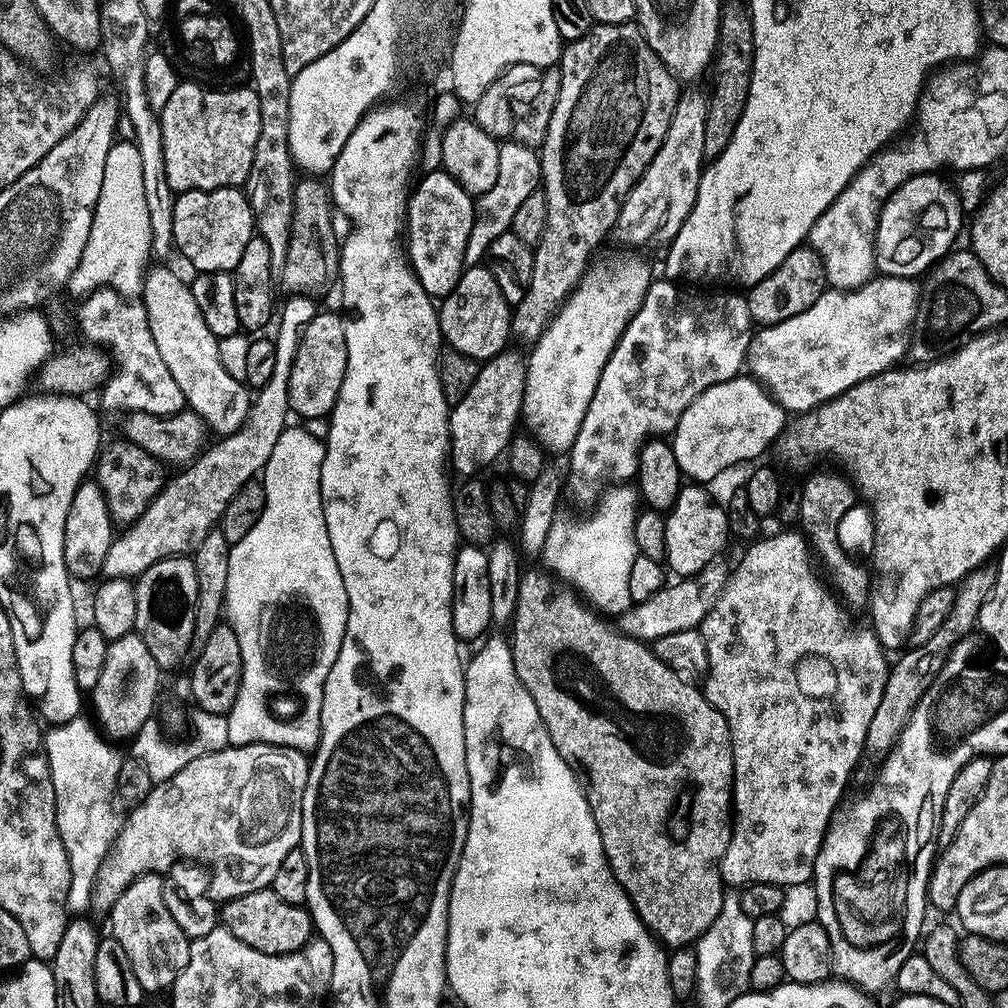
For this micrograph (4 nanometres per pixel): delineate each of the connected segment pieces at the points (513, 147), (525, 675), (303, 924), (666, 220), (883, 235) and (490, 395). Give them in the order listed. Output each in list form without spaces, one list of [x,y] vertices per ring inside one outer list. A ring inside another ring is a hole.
[[[504,142],[498,150],[498,182],[486,190],[486,194],[475,197],[476,217],[470,230],[470,242],[466,242],[464,263],[476,266],[487,257],[488,248],[498,238],[498,234],[509,231],[514,214],[518,214],[518,206],[522,206],[525,198],[530,198],[542,184],[540,175],[540,157],[537,149],[527,148],[515,142]]]
[[[544,570],[541,572],[525,571],[521,575],[516,613],[513,614],[510,621],[510,627],[512,627],[510,643],[514,658],[514,670],[518,674],[522,686],[526,686],[530,698],[534,698],[534,706],[538,706],[538,714],[542,714],[542,722],[550,734],[550,742],[554,742],[554,750],[558,750],[558,754],[562,754],[562,758],[580,777],[588,798],[588,805],[592,811],[592,817],[598,826],[598,834],[602,838],[602,850],[606,854],[610,870],[614,874],[614,878],[618,878],[618,882],[626,890],[634,910],[640,916],[640,921],[648,927],[648,931],[661,945],[667,946],[669,949],[675,950],[695,945],[700,936],[706,934],[711,923],[718,917],[726,891],[724,879],[720,876],[720,863],[726,854],[726,846],[730,846],[734,819],[732,809],[732,739],[730,738],[730,730],[726,726],[726,718],[722,718],[720,711],[714,705],[709,704],[703,691],[693,681],[683,680],[677,672],[670,670],[670,666],[666,666],[666,662],[657,658],[655,651],[645,641],[635,640],[632,636],[628,636],[627,633],[620,631],[615,623],[607,624],[606,621],[599,620],[599,618],[604,618],[598,615],[597,609],[585,603],[575,591],[556,592],[552,596],[551,579],[553,580],[553,577]],[[572,670],[606,670],[608,672],[610,688],[616,692],[622,692],[616,696],[622,696],[624,700],[628,700],[628,706],[632,706],[632,710],[634,710],[634,720],[630,724],[630,732],[632,732],[630,736],[574,736],[576,726],[570,726],[568,716],[566,716],[570,710],[570,702],[568,702],[570,690],[568,688],[570,688],[570,680],[572,680]]]
[[[269,886],[262,890],[254,890],[250,894],[242,894],[233,900],[223,901],[218,912],[222,926],[238,942],[246,942],[246,946],[254,946],[254,950],[262,950],[262,954],[290,954],[299,952],[308,945],[314,936],[312,916],[307,907],[290,902],[282,902],[278,894]]]
[[[694,92],[685,93],[676,101],[676,109],[670,118],[666,138],[662,138],[658,154],[654,154],[650,166],[646,166],[646,170],[624,199],[616,225],[610,233],[613,241],[616,239],[620,244],[633,244],[640,248],[651,240],[671,242],[676,237],[682,222],[686,222],[694,206],[700,174],[706,167],[704,143],[707,113],[708,101],[703,95],[700,97]]]
[[[940,174],[911,176],[892,191],[876,220],[877,269],[885,276],[909,278],[919,277],[919,272],[927,273],[949,255],[963,220],[966,220],[965,213],[960,211],[960,203],[949,181],[947,184]]]
[[[505,350],[492,360],[483,361],[478,378],[474,378],[474,386],[470,386],[466,398],[451,405],[448,414],[450,464],[461,472],[461,477],[475,477],[487,464],[494,463],[499,456],[501,459],[517,431],[516,419],[520,420],[522,416],[520,407],[524,401],[528,369],[521,357],[519,360],[510,353]]]

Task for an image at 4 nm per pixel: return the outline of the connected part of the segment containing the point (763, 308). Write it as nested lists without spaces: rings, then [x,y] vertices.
[[[811,246],[796,248],[762,282],[751,285],[747,289],[748,305],[753,321],[757,325],[767,326],[786,322],[786,318],[794,318],[794,314],[802,314],[822,293],[826,291],[828,275],[824,269],[822,258]]]

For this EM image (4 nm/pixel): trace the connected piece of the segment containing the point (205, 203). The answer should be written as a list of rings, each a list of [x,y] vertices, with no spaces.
[[[239,187],[215,188],[214,190],[190,190],[176,196],[174,202],[174,234],[172,242],[177,253],[181,252],[196,272],[233,272],[242,259],[246,242],[254,235],[252,205]]]

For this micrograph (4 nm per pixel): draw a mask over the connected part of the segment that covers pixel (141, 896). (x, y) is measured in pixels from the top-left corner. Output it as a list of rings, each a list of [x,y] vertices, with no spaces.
[[[155,872],[139,876],[130,882],[130,886],[126,886],[126,890],[122,890],[110,913],[110,935],[126,950],[135,976],[148,994],[160,992],[163,988],[164,991],[171,989],[188,961],[190,941],[186,934],[182,934],[178,922],[174,922],[170,909],[166,907],[165,883],[165,877]]]

